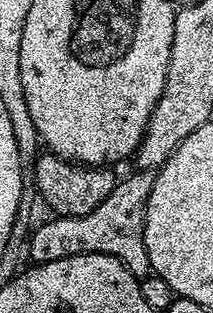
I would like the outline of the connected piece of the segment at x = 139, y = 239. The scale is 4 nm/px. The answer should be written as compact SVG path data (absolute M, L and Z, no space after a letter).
M134 170L134 175L118 178L115 189L96 209L83 217L49 217L33 231L29 239L29 255L33 263L59 261L72 255L110 255L115 257L134 275L143 280L151 274L147 245L143 241L147 197L151 197L153 171Z

